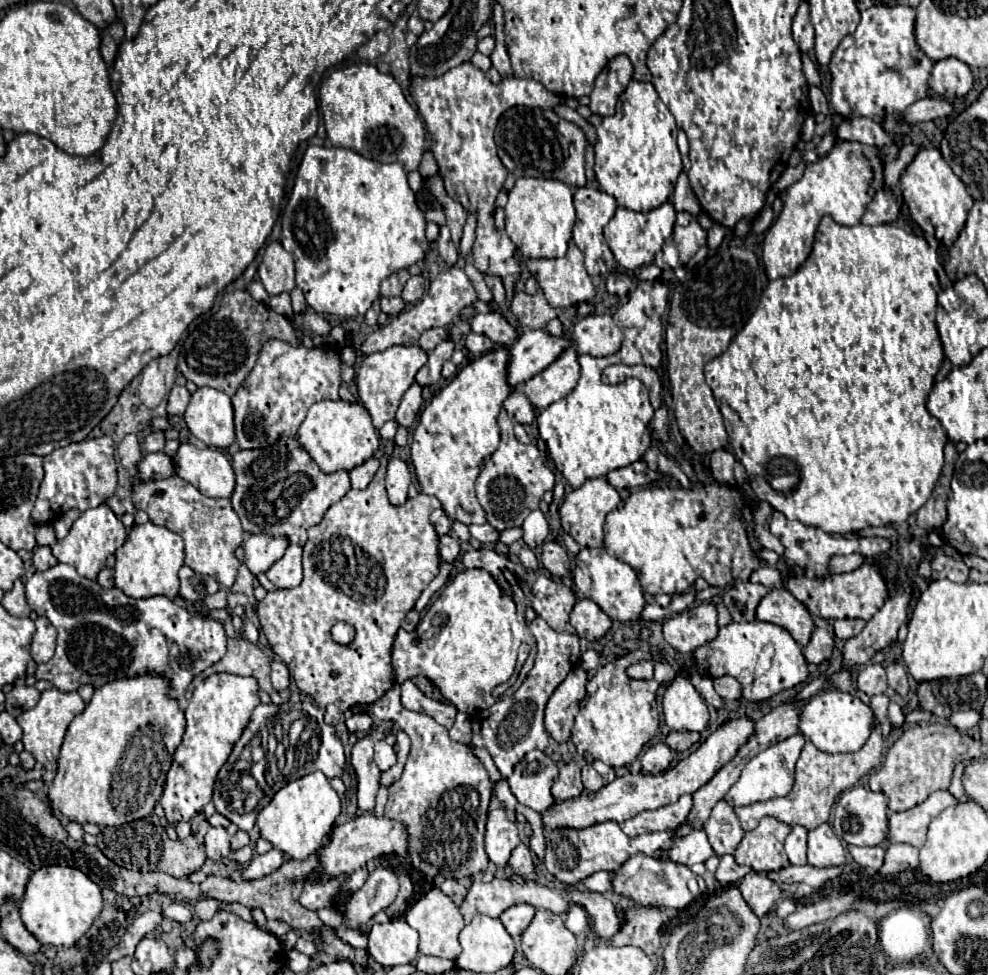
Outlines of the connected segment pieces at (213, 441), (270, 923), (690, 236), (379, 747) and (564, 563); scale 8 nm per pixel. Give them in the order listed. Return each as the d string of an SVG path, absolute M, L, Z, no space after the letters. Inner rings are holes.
M198 388L192 398L190 404L186 408L184 420L190 428L190 432L202 440L206 446L214 446L214 448L228 448L234 442L234 410L232 410L232 402L230 396L226 396L220 390L214 388Z
M268 920L264 926L264 930L266 930L266 932L270 932L270 934L274 934L277 938L281 938L283 935L292 930L292 928L290 928L290 925L284 921Z
M690 222L688 226L674 226L672 244L678 248L680 262L686 264L700 246L706 244L706 230L698 222Z
M384 740L374 744L374 762L378 764L380 770L388 770L396 764L396 752L392 750L392 746L388 746Z
M556 540L542 544L542 564L554 578L564 578L570 574L570 560L564 546Z

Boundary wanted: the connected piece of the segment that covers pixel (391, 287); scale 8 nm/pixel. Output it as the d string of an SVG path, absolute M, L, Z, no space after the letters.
M408 270L394 272L392 276L388 276L388 278L382 282L382 286L380 286L380 296L386 296L386 298L390 298L390 296L400 296L400 292L402 292L402 288L404 288L404 284L406 284L408 278L410 278Z

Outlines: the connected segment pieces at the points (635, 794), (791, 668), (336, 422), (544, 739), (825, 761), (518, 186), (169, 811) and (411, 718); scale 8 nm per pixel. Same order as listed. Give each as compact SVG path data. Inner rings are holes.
M742 716L742 718L734 718L728 720L726 724L722 724L720 728L716 728L702 744L696 752L692 752L688 758L680 760L674 768L662 772L662 774L626 774L616 778L614 782L606 784L602 790L590 794L582 794L578 798L572 798L568 802L556 802L550 810L544 812L542 822L544 826L550 828L560 828L560 826L568 826L568 828L588 828L592 824L598 822L624 822L644 810L656 810L660 806L666 806L670 802L676 802L676 798L680 798L682 794L692 794L696 792L700 786L704 786L724 764L728 764L736 752L748 742L748 738L756 732L756 724L752 718Z
M760 620L744 622L744 624L730 622L728 626L722 626L718 636L712 642L700 646L694 652L694 660L698 664L704 664L712 678L720 678L724 674L734 676L742 684L742 696L752 702L766 700L782 690L802 684L808 678L806 658L802 656L802 648L798 646L798 642L788 634L788 630L784 630L776 624L760 622ZM766 644L774 644L776 654L770 660L770 668L762 670L760 656L762 656L762 648Z
M342 398L312 404L306 420L298 428L298 438L326 474L332 470L352 470L360 462L372 458L380 448L380 436L372 426L368 410L360 402L348 402Z
M536 618L534 622L530 622L530 630L536 638L536 648L538 648L534 668L530 670L530 674L536 674L536 676L528 676L526 682L520 686L520 692L524 690L524 698L518 698L518 690L516 690L516 696L502 698L500 702L486 708L472 720L472 730L474 730L472 744L482 746L490 752L502 776L510 776L514 766L524 758L528 750L534 750L534 748L544 750L548 746L550 736L544 730L544 706L548 698L552 696L552 692L556 690L556 686L566 678L566 674L580 660L578 636L552 630L542 618Z
M876 724L874 732L870 734L868 742L852 754L828 754L818 750L812 742L806 742L802 748L802 754L796 762L796 772L794 772L794 786L788 796L784 798L772 798L766 802L756 802L750 806L738 806L736 814L740 818L742 828L754 830L764 816L774 816L780 822L786 824L800 824L808 830L820 826L820 822L828 822L830 808L836 802L836 798L846 790L852 788L864 774L868 774L882 758L882 732L880 726Z
M518 178L508 192L506 234L524 258L562 258L572 238L576 212L572 206L572 188L564 182L546 178Z
M210 674L192 692L186 706L186 732L178 746L172 768L166 776L166 788L160 798L170 824L178 820L190 820L210 800L218 770L232 754L234 744L240 740L244 728L252 718L252 710L260 704L256 678L244 678L234 674Z
M394 684L380 700L376 700L370 706L370 712L376 718L386 718L396 722L410 736L410 742L412 742L402 778L388 788L388 802L386 802L384 816L398 820L406 826L408 838L410 838L406 856L416 870L420 870L430 878L438 874L442 874L444 878L452 876L456 880L470 878L488 868L488 856L484 852L484 824L486 824L486 812L488 812L488 802L492 794L490 776L484 764L464 744L450 740L448 730L444 726L440 726L438 722L432 722L432 718L428 718L426 714L406 710L400 704L398 690L400 686Z

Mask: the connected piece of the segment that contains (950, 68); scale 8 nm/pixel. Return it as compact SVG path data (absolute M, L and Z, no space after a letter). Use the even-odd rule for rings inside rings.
M958 58L938 60L930 74L930 88L948 100L964 98L972 90L972 82L969 66Z

